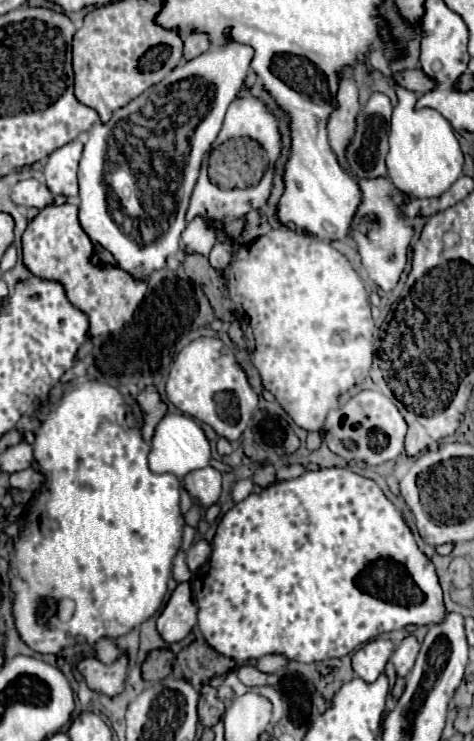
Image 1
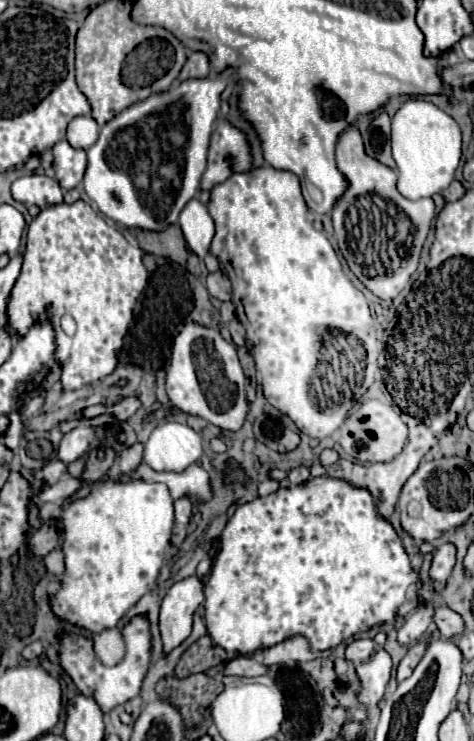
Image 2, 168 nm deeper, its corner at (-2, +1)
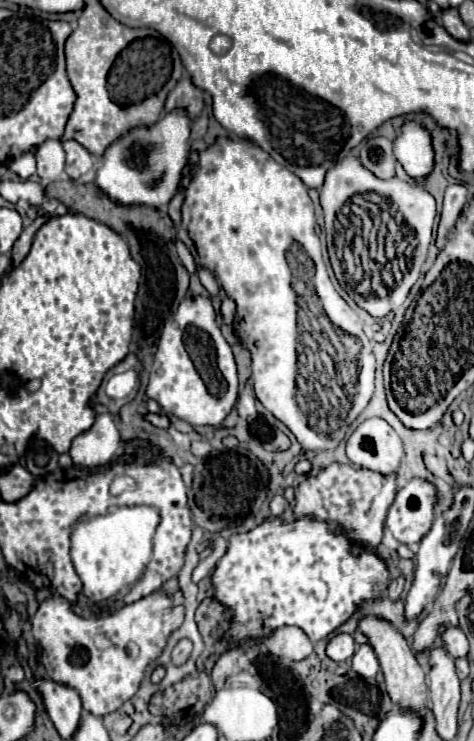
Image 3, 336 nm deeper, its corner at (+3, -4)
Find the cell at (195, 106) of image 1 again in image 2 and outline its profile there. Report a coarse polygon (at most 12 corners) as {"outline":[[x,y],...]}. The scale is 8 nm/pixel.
{"outline":[[233,70],[129,106],[87,150],[121,230],[165,230],[205,172]]}

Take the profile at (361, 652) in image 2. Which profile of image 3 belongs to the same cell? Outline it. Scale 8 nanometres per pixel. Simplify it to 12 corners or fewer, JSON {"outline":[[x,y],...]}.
{"outline":[[350,635],[330,639],[326,653],[332,661],[348,661],[356,653]]}

